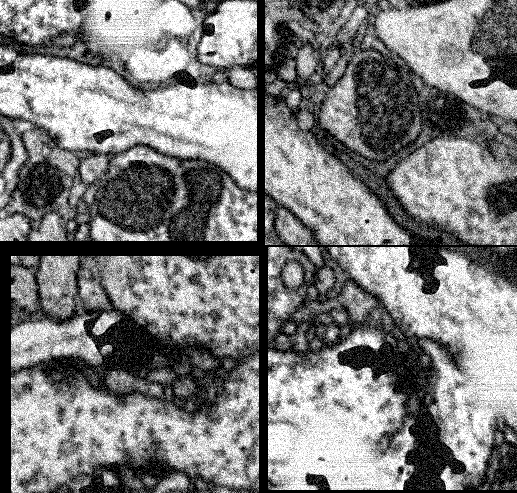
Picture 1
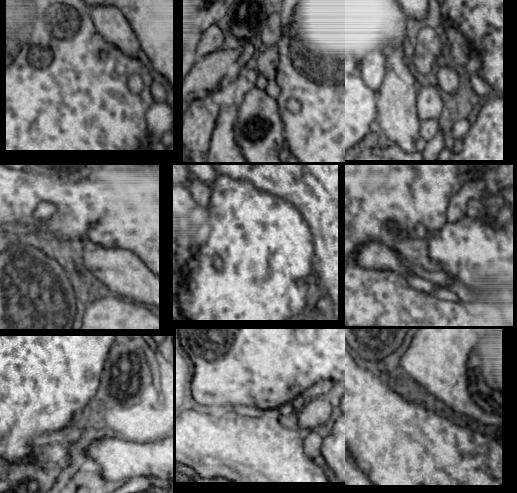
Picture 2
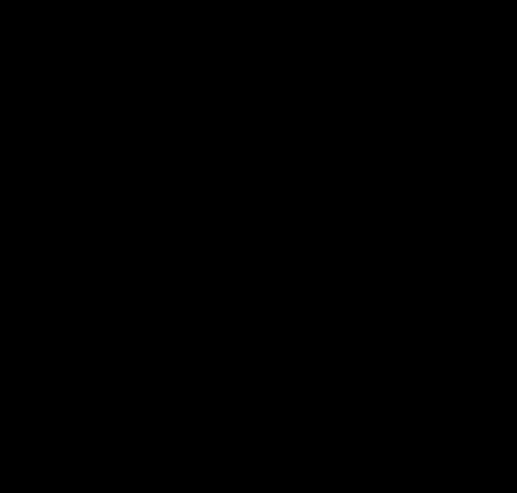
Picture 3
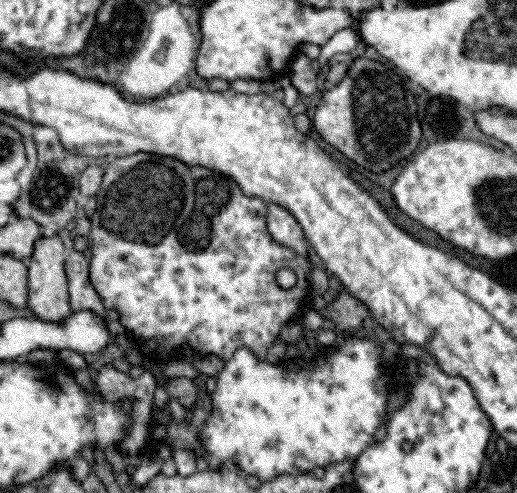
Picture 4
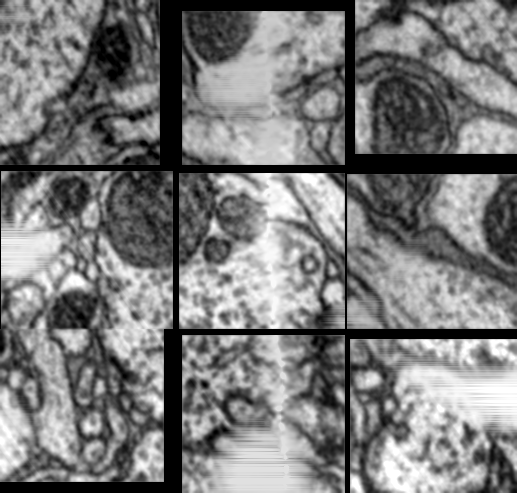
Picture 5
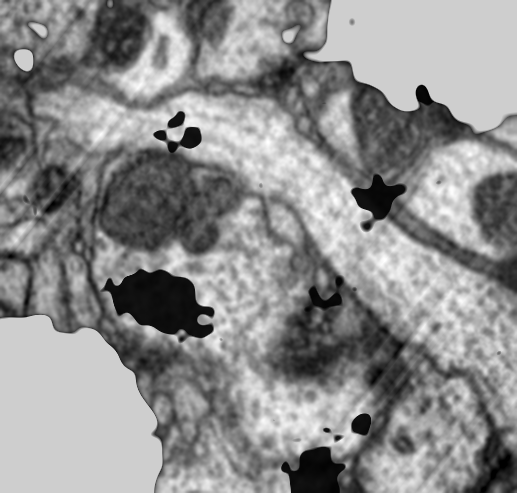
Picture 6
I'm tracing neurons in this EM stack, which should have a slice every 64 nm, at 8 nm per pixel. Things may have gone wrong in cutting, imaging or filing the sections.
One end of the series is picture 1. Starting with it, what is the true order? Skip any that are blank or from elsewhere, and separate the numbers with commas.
1, 4, 6, 2, 5

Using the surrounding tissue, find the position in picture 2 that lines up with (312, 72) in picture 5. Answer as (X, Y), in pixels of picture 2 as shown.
(307, 385)

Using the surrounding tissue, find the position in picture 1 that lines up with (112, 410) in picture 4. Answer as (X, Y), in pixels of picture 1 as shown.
(123, 419)

